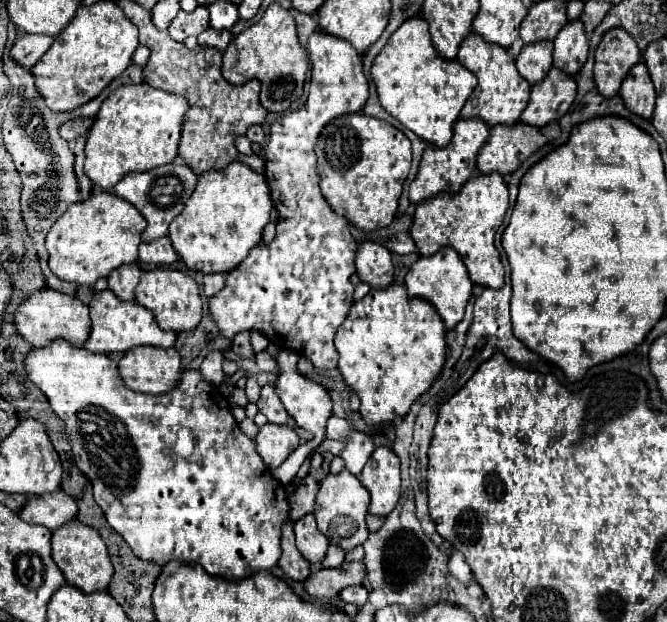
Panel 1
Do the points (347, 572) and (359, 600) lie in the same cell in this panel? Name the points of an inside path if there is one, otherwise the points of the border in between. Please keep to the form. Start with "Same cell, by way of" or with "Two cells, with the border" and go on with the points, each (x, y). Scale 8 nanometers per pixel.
Two cells, with the border (339, 597), (340, 593), (344, 589), (354, 588), (360, 585), (366, 585)

